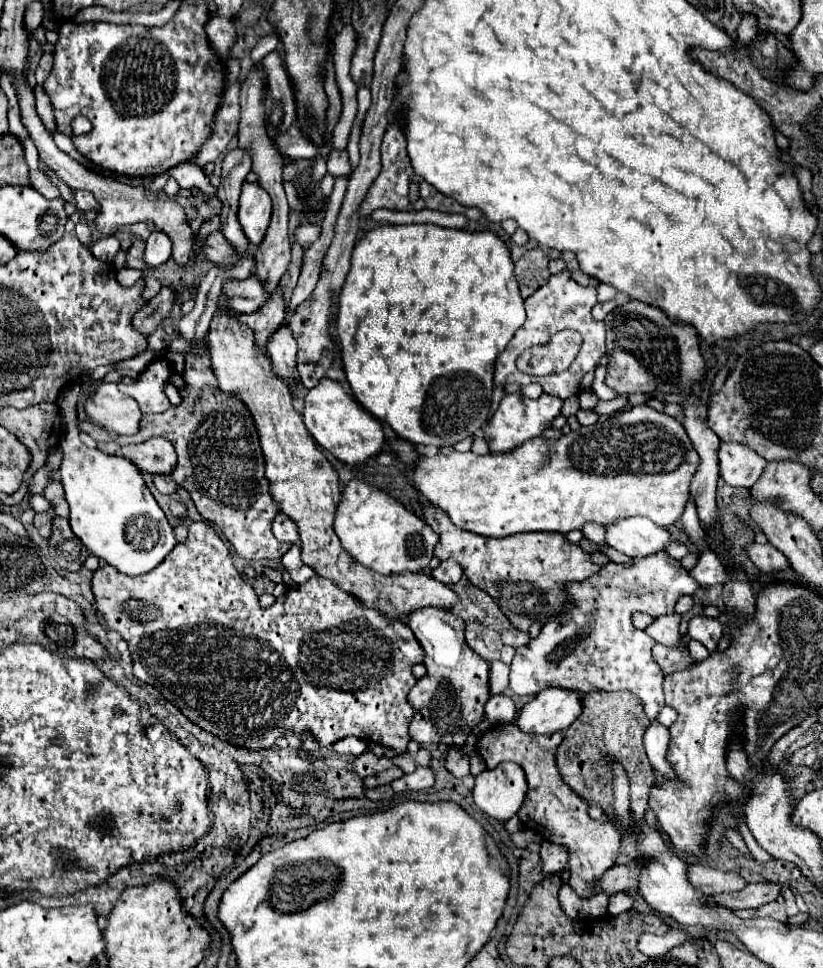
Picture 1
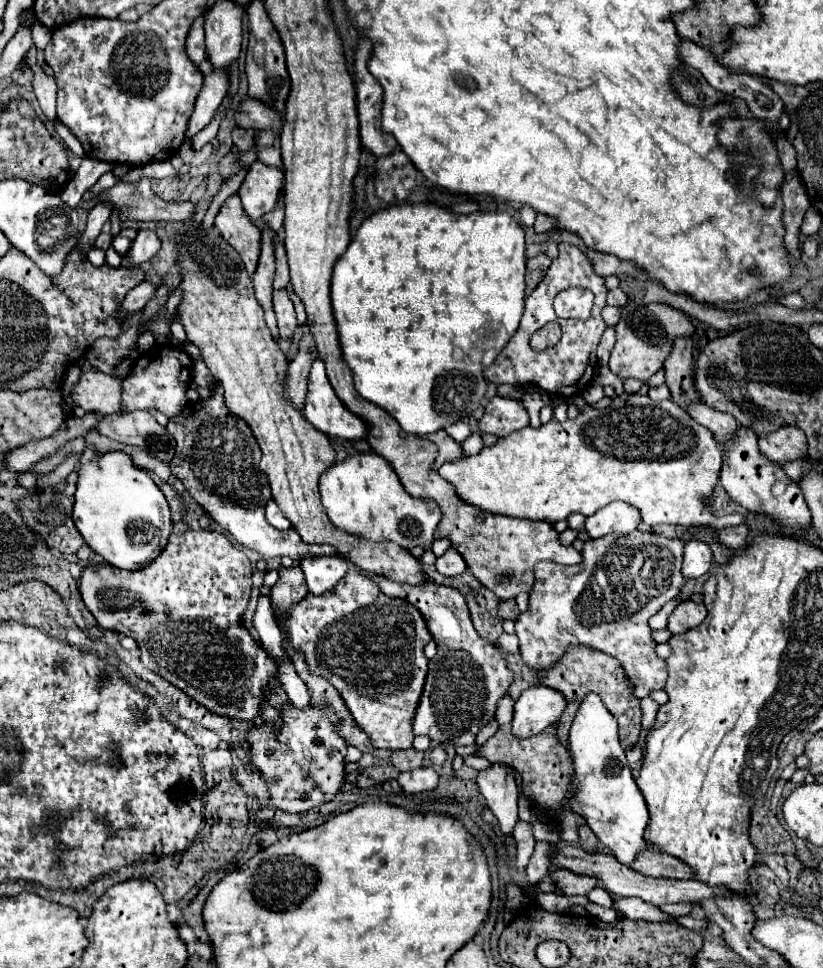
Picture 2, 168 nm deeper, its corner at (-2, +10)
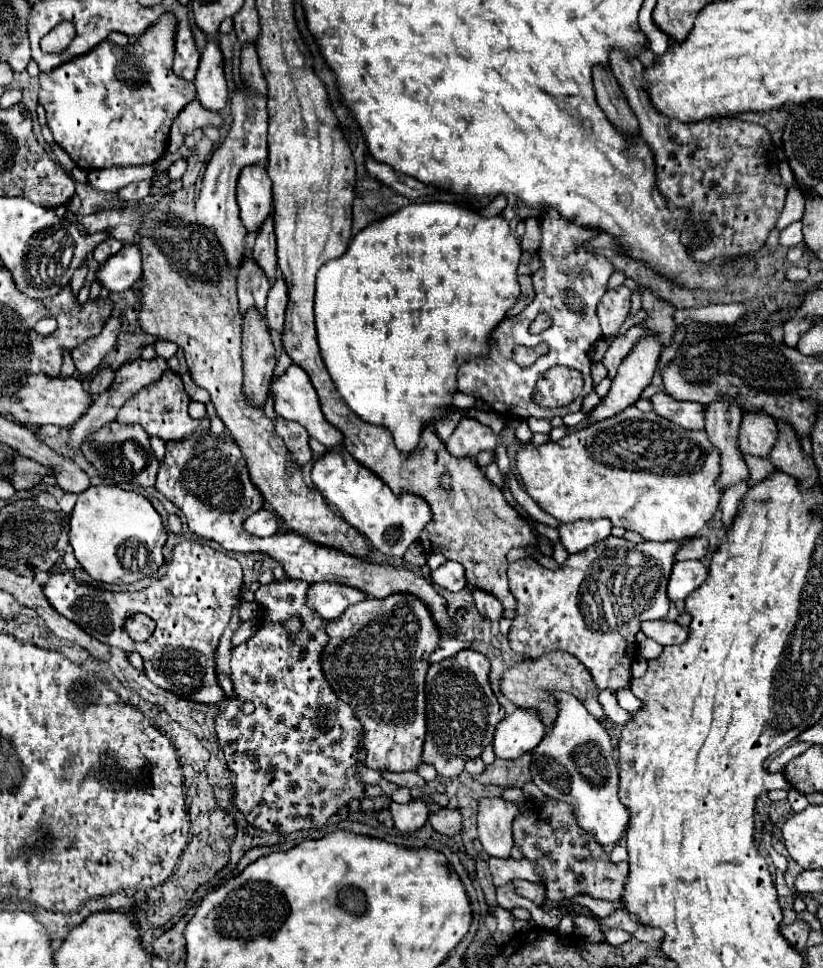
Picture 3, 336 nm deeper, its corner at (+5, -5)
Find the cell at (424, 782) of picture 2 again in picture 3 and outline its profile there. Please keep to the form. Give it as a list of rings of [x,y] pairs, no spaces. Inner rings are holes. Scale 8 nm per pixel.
[[[393,801],[389,809],[393,813],[395,829],[401,833],[417,831],[427,823],[427,805],[423,801],[409,801],[405,805]]]

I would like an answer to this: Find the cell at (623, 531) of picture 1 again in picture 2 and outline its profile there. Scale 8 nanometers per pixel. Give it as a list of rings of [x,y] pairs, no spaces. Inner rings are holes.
[[[612,502],[586,518],[586,532],[592,538],[604,538],[606,534],[630,534],[638,530],[642,516],[638,508],[624,502]]]

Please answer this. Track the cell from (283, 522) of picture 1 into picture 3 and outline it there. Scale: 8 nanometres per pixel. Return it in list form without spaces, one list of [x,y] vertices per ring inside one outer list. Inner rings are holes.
[[[259,509],[257,513],[249,515],[249,519],[245,519],[245,531],[249,531],[251,535],[257,535],[257,537],[275,535],[277,519],[269,509]]]

